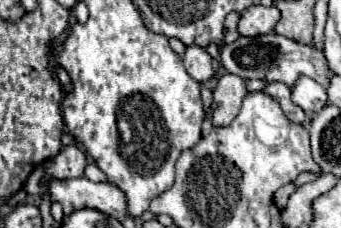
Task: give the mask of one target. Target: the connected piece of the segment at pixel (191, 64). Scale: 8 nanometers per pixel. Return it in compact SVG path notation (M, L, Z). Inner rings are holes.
M188 46L184 54L184 66L186 72L196 80L196 82L208 82L214 76L212 70L212 58L204 48L198 46Z

